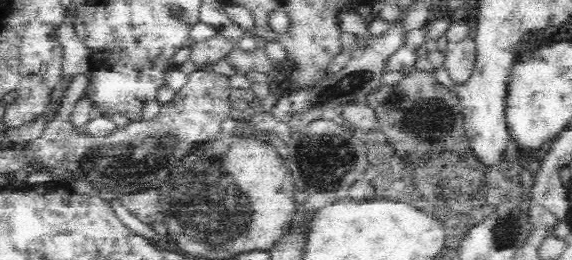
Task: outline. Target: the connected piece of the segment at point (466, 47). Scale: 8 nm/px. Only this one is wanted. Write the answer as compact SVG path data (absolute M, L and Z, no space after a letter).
M468 36L458 43L449 42L445 49L443 66L449 79L462 83L469 78L475 64L475 39Z

